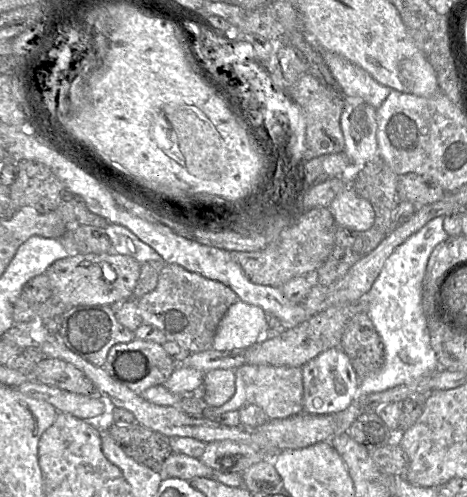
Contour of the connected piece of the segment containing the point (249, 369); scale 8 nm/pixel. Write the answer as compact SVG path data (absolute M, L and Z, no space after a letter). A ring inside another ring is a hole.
M244 364L235 369L236 391L234 396L220 407L210 407L210 418L216 418L228 411L239 411L242 407L254 404L261 407L269 419L287 418L303 412L303 376L301 367Z

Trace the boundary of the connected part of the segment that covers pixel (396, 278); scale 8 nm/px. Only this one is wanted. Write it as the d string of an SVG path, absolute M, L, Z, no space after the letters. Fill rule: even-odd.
M437 216L400 244L385 261L384 266L366 293L366 312L372 320L384 344L385 363L381 370L374 375L360 378L359 387L351 405L344 411L335 414L337 433L348 432L354 420L365 413L361 407L361 399L368 394L383 392L390 388L416 380L422 376L432 376L440 369L435 351L430 344L427 318L423 311L423 280L426 266L433 249L449 236L443 228L444 216Z

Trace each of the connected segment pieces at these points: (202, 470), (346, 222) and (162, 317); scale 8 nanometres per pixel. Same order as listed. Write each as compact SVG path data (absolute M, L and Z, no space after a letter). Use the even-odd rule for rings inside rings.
M174 452L164 462L161 474L164 477L191 481L195 478L212 477L214 472L198 458Z
M351 182L335 196L329 208L337 226L350 231L368 230L375 220L371 203L356 193Z
M165 264L154 290L138 299L142 323L161 330L167 340L175 341L190 353L212 349L217 327L228 308L239 300L225 284L190 272L178 264Z

